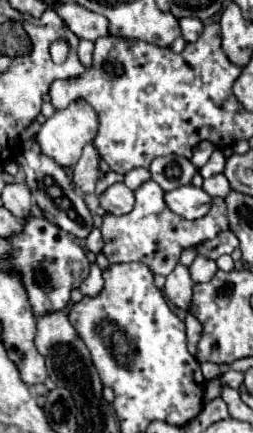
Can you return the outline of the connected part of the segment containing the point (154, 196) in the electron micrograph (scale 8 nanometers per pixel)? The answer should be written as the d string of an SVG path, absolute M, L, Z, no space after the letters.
M149 179L135 191L135 207L131 213L121 215L121 217L115 217L109 213L103 215L103 225L101 225L101 233L103 233L103 241L105 241L103 253L109 259L109 263L141 261L141 263L149 265L153 273L169 275L173 271L173 267L179 263L179 255L183 249L195 247L203 241L209 241L219 231L229 229L227 205L221 197L213 199L211 211L205 217L193 219L193 221L187 221L187 219L175 215L173 211L169 211L163 197L165 197L165 191L155 181Z

